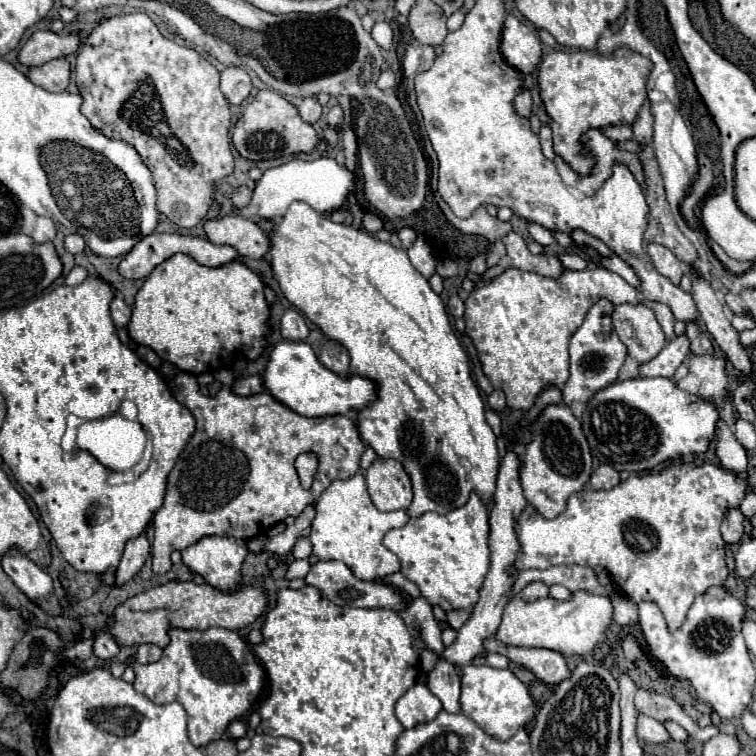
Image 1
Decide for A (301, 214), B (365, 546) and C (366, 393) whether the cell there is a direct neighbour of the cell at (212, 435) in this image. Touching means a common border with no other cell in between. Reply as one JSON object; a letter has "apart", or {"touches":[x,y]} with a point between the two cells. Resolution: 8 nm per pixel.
{"A":{"touches":[359,432]},"B":{"touches":[332,481]},"C":{"touches":[300,413]}}

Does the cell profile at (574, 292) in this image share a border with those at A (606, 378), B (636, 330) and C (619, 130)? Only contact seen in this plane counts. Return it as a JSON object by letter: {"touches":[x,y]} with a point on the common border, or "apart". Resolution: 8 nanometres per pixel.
{"A":{"touches":[577,329]},"B":{"touches":[626,302]},"C":"apart"}

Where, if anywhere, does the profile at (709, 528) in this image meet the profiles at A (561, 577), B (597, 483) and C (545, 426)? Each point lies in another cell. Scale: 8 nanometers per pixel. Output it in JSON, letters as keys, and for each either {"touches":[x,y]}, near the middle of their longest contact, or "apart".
{"A":{"touches":[556,565]},"B":{"touches":[603,489]},"C":{"touches":[558,513]}}

